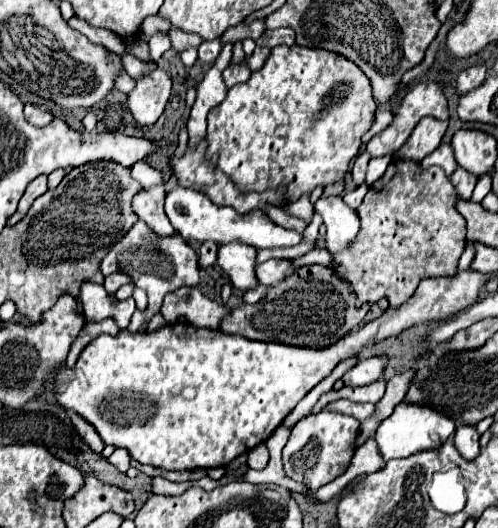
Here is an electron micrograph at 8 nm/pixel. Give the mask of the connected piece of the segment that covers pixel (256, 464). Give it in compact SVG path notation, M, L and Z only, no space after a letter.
M260 444L252 452L248 452L248 468L262 470L266 464L268 464L268 448L266 448L266 444Z

